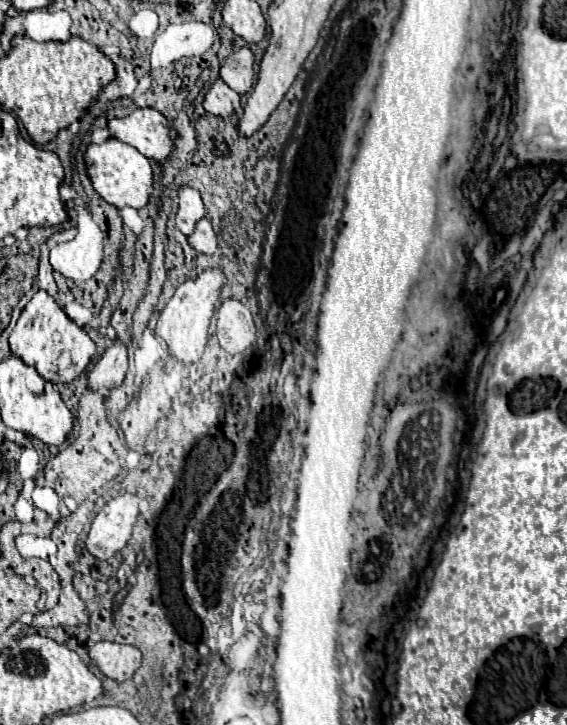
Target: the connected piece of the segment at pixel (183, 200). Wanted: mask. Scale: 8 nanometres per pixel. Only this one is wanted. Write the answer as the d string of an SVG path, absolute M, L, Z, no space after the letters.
M190 186L178 188L178 200L180 200L180 206L176 212L176 226L182 230L182 234L188 236L194 230L194 224L204 218L206 210L200 194Z

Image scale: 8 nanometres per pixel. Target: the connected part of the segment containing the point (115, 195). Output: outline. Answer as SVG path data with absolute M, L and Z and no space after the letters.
M110 138L104 144L90 144L84 152L84 164L86 164L86 174L94 186L94 190L112 206L122 210L124 206L130 208L144 208L150 198L152 190L152 168L150 160L142 156L136 148Z

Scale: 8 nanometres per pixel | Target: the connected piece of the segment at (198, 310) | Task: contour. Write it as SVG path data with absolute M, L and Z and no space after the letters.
M204 270L198 278L180 284L174 296L170 298L170 302L166 304L166 308L162 310L156 324L156 336L168 344L168 350L176 362L194 364L200 360L208 338L208 324L214 314L214 304L222 284L224 284L224 274L220 270Z

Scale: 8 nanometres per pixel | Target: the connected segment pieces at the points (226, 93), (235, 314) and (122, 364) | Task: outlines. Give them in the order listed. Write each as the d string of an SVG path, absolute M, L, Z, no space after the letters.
M220 78L206 92L206 112L214 116L228 118L230 114L236 112L238 106L240 106L240 96L234 90L230 90Z
M224 300L216 310L216 338L220 346L232 354L246 350L256 340L256 328L250 310L234 300Z
M118 340L100 356L94 368L88 372L88 390L106 392L122 384L128 370L128 352L126 346Z

